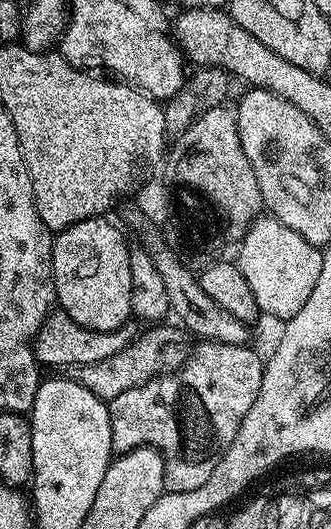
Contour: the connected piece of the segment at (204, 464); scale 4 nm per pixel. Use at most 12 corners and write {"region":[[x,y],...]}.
{"region":[[202,341],[108,402],[114,453],[196,491],[256,403],[263,358]]}

